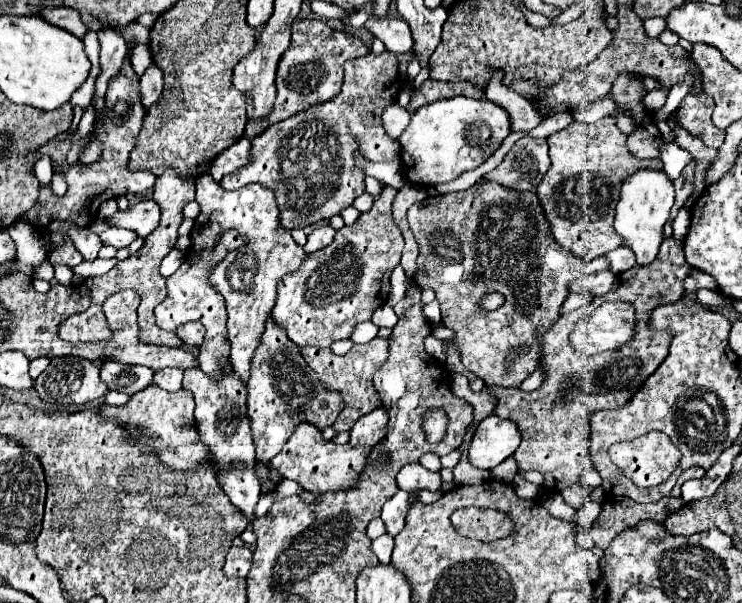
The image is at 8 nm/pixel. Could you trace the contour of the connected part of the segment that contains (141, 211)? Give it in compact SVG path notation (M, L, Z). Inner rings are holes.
M143 200L131 208L127 208L125 212L117 210L111 218L107 218L113 226L119 228L127 228L137 232L141 238L145 238L147 234L151 234L161 220L161 208L157 206L157 202L153 200Z

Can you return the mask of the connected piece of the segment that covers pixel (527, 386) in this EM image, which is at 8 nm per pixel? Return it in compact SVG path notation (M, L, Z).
M539 368L537 372L533 372L523 384L521 384L521 390L525 390L525 392L531 392L531 390L535 390L535 388L539 388L539 384L541 384L541 380L543 380L543 370Z

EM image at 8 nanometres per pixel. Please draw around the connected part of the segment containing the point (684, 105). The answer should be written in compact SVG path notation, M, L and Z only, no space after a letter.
M687 94L679 106L677 120L685 130L689 130L699 140L703 140L705 146L721 148L725 140L725 130L717 128L711 122L711 114L713 114L713 98L709 98L707 94L699 94L699 96Z

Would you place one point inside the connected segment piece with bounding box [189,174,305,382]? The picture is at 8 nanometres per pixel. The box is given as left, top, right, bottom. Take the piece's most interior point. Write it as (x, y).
(247, 278)

